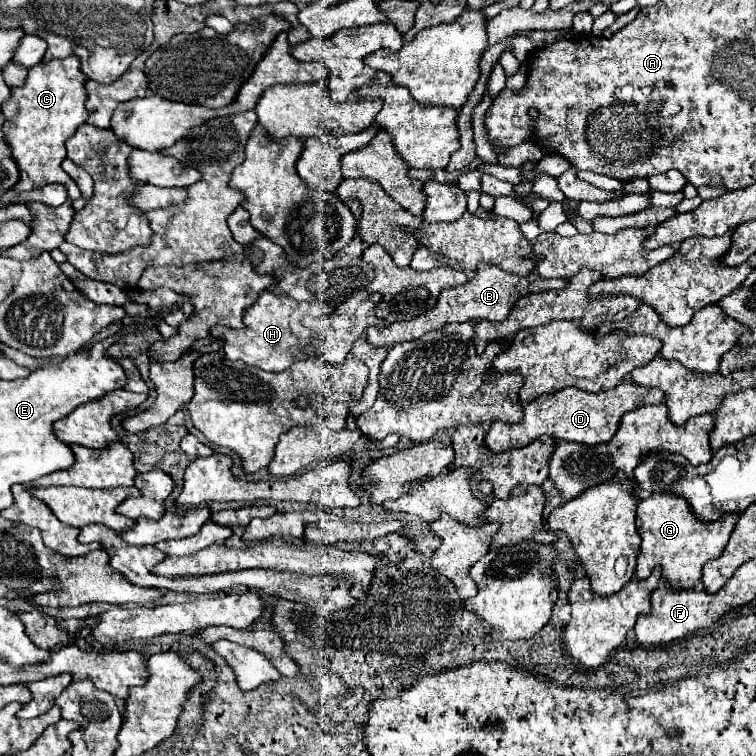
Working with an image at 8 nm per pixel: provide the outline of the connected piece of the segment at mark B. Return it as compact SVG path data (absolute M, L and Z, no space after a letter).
M479 264L475 270L475 276L461 286L455 288L447 288L439 294L439 300L435 304L435 308L427 310L425 314L409 320L409 322L395 322L389 326L371 326L369 328L369 342L375 346L391 346L395 342L401 340L417 340L419 336L423 336L429 330L437 330L443 328L447 322L467 322L467 320L491 320L491 322L501 322L505 320L505 316L509 316L511 308L515 306L515 300L519 300L521 296L527 296L531 292L545 292L545 290L555 290L555 288L565 288L569 282L563 278L543 278L539 276L535 270L529 276L515 276L505 272L501 266L493 266L493 264Z

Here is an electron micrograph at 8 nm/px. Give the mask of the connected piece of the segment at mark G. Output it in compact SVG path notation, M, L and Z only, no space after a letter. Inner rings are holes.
M667 492L647 496L637 506L637 530L643 542L637 556L635 578L647 578L655 566L661 566L667 586L695 588L701 580L703 564L721 556L737 520L739 514L729 514L715 522L703 522L683 496Z

